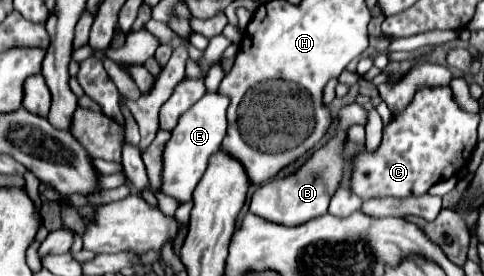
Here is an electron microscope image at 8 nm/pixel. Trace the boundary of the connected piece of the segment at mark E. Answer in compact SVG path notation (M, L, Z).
M217 92L215 94L205 94L191 108L191 112L185 112L181 116L179 124L171 132L171 138L169 138L169 142L165 144L165 150L163 150L163 172L161 172L159 192L175 198L179 204L185 204L185 202L191 200L191 194L193 194L197 182L201 180L201 176L205 174L205 170L209 166L209 158L219 152L221 142L225 138L227 106L229 106L229 98L225 98Z

